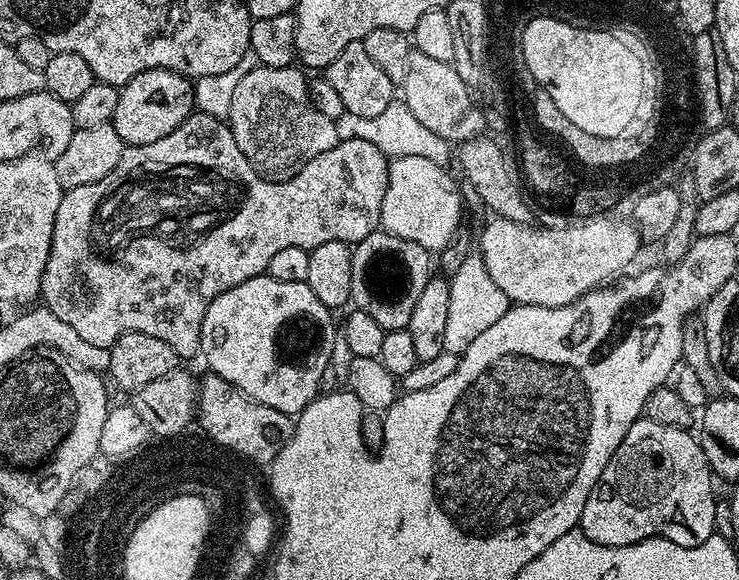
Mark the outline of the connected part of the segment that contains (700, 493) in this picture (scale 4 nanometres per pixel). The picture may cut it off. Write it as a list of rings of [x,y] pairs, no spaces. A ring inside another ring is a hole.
[[[646,415],[641,420],[636,421],[635,426],[621,438],[618,446],[614,446],[611,454],[596,469],[594,473],[594,487],[585,495],[584,505],[578,509],[578,522],[582,526],[582,530],[586,530],[586,534],[591,540],[599,544],[613,544],[619,540],[629,540],[635,536],[641,536],[647,532],[677,532],[682,536],[702,536],[709,531],[710,509],[708,507],[707,494],[704,492],[700,442],[695,435],[692,437],[692,434],[687,428],[679,428],[678,426],[670,425],[670,423],[661,423],[658,418],[650,418]]]

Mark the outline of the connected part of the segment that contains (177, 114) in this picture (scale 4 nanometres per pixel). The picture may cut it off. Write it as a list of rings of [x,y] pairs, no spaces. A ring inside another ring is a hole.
[[[146,68],[130,77],[120,88],[116,113],[122,118],[129,133],[136,138],[159,138],[188,125],[205,112],[197,107],[194,84],[183,72],[171,68]]]

